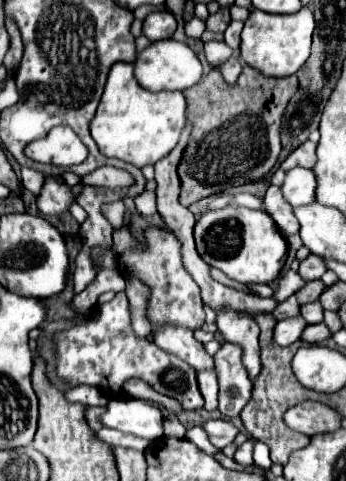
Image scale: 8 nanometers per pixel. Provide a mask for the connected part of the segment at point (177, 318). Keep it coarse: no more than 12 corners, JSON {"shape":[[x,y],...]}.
{"shape":[[146,230],[144,252],[120,256],[120,272],[152,290],[148,318],[196,330],[200,288],[182,266],[170,230]]}

